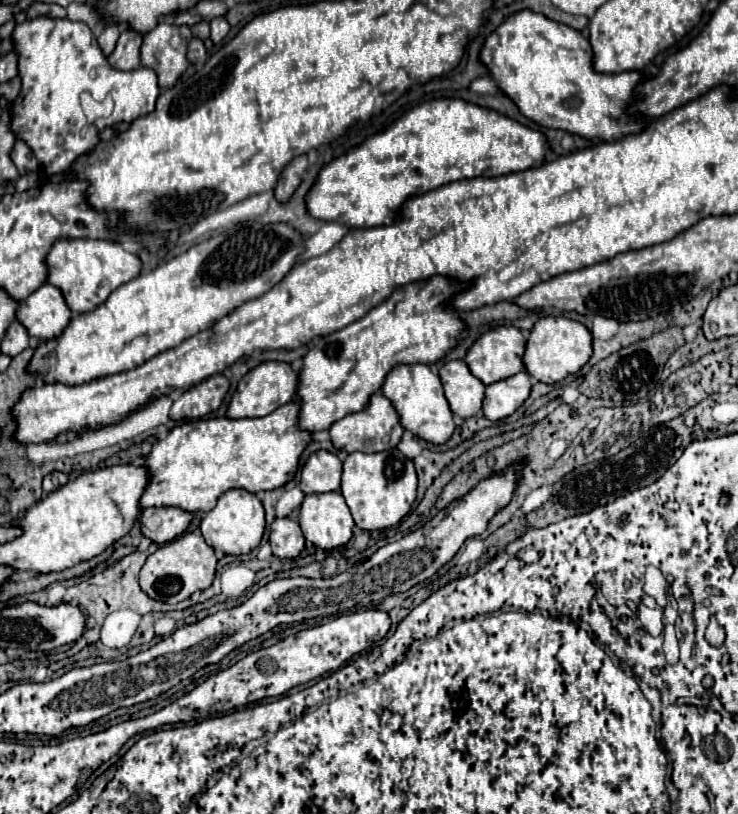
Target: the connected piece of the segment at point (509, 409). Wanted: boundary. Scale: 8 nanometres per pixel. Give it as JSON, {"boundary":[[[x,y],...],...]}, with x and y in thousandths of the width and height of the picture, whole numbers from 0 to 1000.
{"boundary":[[[713,456],[661,473],[656,488],[656,510],[664,517],[678,517],[694,510],[715,490],[718,475],[721,471]]]}

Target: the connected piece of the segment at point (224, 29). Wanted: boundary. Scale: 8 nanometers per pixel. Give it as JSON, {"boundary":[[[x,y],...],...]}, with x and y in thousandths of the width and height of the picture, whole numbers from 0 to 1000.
{"boundary":[[[304,21],[290,23],[290,26],[285,28],[285,33],[287,33],[287,43],[285,43],[285,48],[287,48],[290,53],[298,53],[298,50],[309,43],[309,38],[312,38],[312,31],[309,31],[309,26],[306,26]]]}

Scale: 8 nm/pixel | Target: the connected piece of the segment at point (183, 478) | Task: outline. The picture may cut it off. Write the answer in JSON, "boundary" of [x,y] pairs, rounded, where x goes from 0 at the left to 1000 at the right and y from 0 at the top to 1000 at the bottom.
{"boundary":[[[393,493],[377,500],[371,507],[350,515],[266,515],[252,517],[236,525],[225,539],[211,542],[206,554],[198,559],[198,579],[201,579],[201,598],[190,611],[190,625],[203,623],[241,623],[255,630],[285,628],[290,625],[295,611],[309,601],[333,601],[339,606],[377,601],[393,588],[398,588],[404,576],[404,564],[415,547],[420,544],[420,532],[404,525],[404,493]]]}

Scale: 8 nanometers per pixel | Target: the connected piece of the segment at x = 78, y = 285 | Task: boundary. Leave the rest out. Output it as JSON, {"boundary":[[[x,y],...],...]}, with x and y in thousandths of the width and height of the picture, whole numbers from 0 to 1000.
{"boundary":[[[79,294],[62,313],[65,348],[79,353],[89,375],[100,385],[117,385],[138,375],[163,350],[173,348],[190,335],[190,318],[163,303],[157,296],[144,294]]]}

